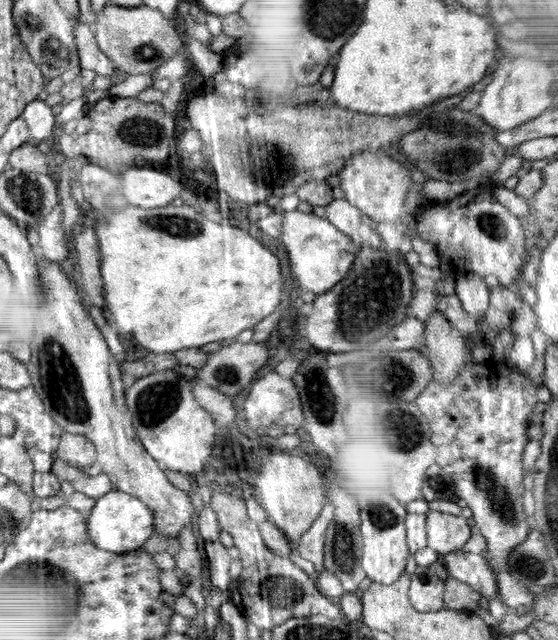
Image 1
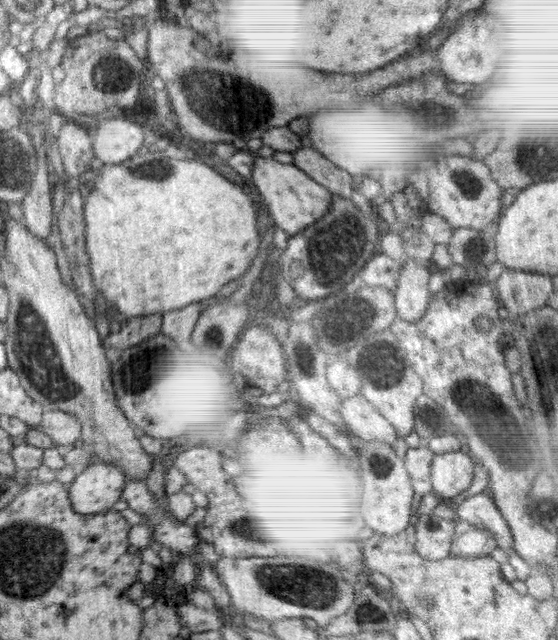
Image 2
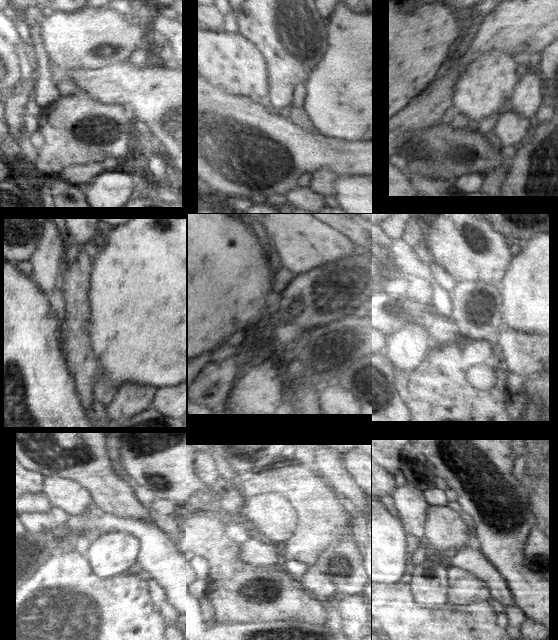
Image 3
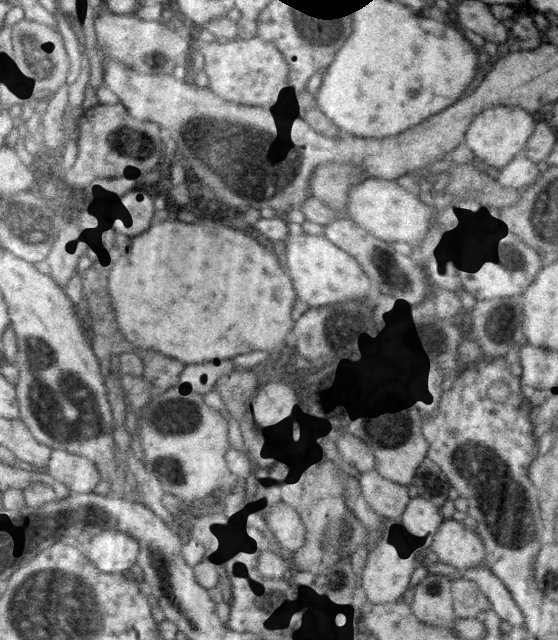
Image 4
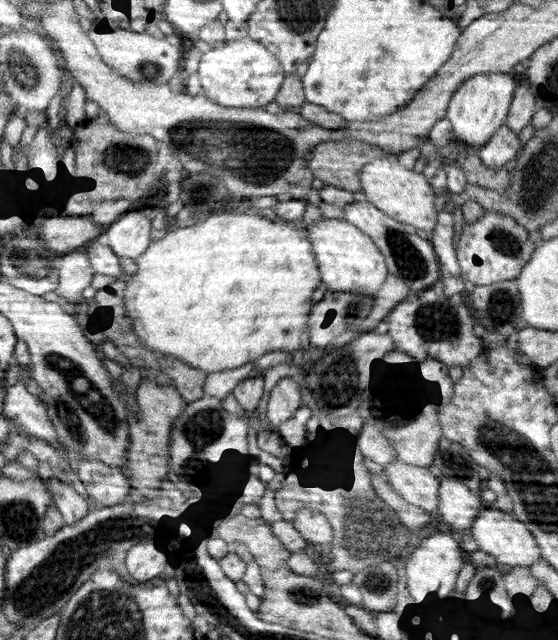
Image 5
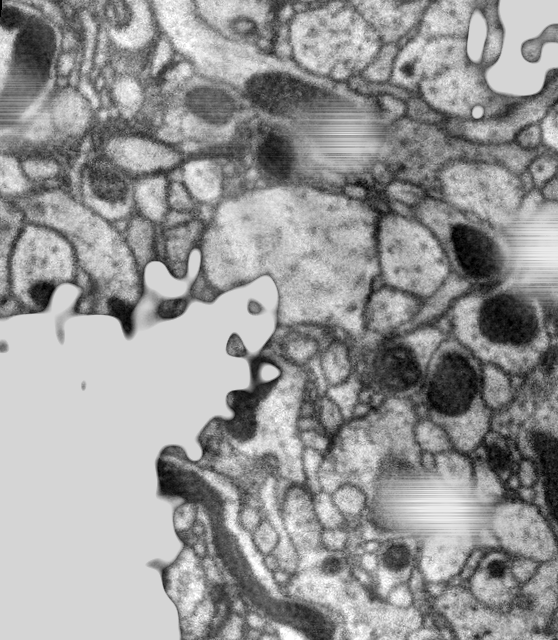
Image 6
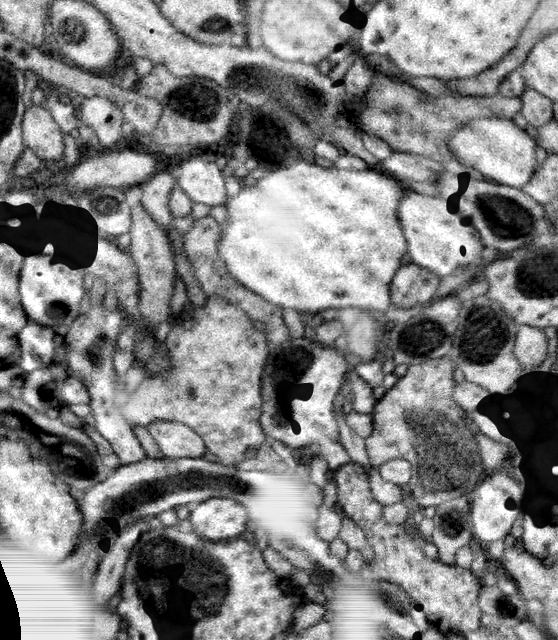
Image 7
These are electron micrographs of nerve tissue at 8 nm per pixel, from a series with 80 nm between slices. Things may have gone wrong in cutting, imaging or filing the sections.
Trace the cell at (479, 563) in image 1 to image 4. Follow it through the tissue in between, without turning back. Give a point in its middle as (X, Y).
(504, 606)

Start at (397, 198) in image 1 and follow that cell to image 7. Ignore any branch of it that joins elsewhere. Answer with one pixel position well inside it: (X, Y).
(501, 151)

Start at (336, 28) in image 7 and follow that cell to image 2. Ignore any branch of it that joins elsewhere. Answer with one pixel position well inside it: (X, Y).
(222, 15)

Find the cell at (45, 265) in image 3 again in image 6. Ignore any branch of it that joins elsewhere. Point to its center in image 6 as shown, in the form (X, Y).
(151, 191)

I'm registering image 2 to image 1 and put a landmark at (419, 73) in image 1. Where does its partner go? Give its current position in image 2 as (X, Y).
(370, 30)

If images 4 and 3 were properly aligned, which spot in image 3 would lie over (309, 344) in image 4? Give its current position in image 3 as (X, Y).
(296, 312)

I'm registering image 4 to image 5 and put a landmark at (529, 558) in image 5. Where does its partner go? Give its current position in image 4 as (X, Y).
(481, 572)

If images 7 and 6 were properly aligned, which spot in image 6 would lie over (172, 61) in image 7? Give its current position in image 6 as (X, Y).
(198, 59)

